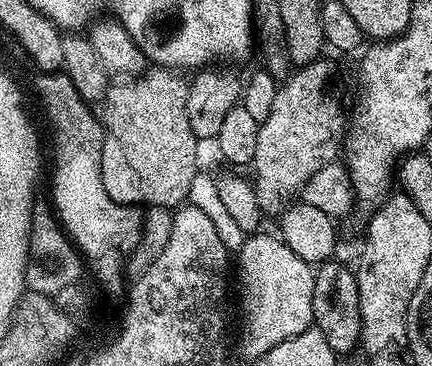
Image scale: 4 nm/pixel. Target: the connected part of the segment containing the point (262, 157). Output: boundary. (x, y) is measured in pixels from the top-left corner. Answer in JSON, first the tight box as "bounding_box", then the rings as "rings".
{"bounding_box":[252,58,348,213],"rings":[[[319,58],[301,65],[279,87],[271,113],[258,126],[252,165],[252,171],[258,177],[253,177],[252,183],[258,192],[260,206],[267,213],[281,213],[287,201],[297,197],[308,180],[318,170],[324,170],[324,166],[335,163],[343,151],[348,116],[342,113],[337,98],[330,93],[334,64],[326,59]]]}

